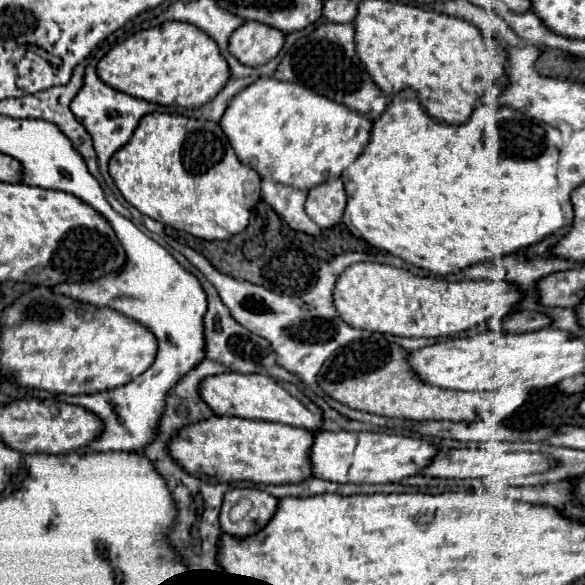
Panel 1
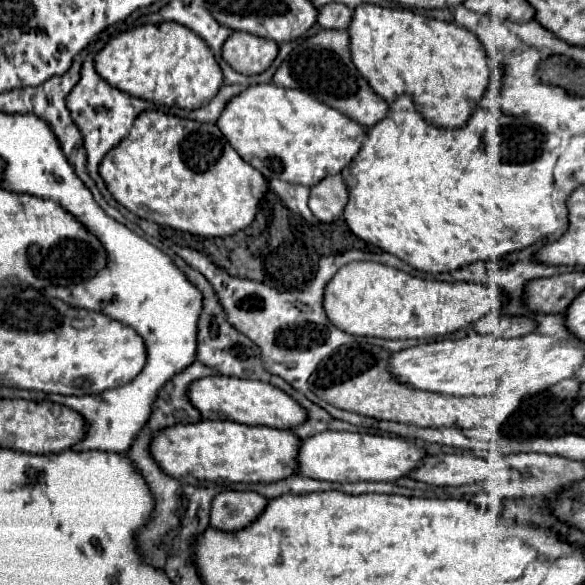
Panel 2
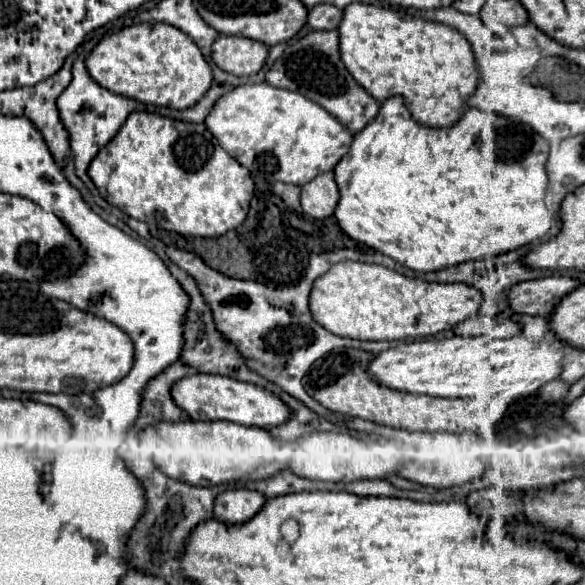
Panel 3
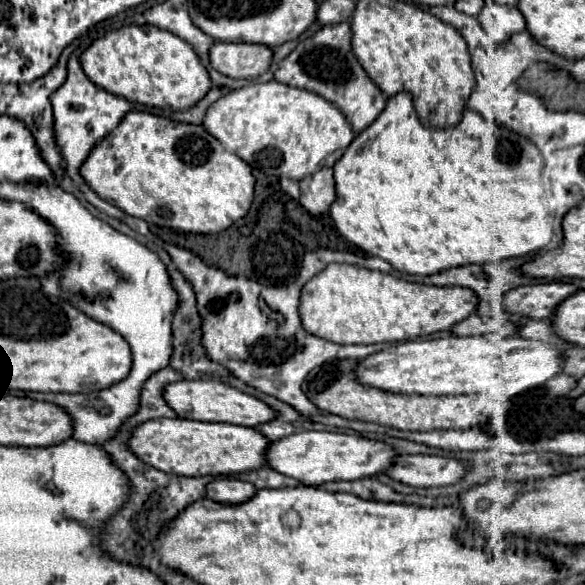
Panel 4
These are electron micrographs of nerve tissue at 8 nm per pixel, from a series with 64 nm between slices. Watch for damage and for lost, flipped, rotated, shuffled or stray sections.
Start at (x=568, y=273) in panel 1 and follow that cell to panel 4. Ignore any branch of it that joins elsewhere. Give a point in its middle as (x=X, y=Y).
(x=535, y=302)

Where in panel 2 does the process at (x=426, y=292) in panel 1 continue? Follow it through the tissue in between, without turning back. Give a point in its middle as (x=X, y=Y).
(x=367, y=299)

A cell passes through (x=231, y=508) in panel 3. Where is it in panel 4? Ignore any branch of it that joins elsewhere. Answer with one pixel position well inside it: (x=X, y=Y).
(x=226, y=491)

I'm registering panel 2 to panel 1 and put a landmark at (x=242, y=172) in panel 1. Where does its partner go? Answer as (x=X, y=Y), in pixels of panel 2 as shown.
(x=249, y=170)

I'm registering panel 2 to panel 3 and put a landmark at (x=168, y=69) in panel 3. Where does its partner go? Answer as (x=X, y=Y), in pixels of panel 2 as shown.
(x=173, y=69)

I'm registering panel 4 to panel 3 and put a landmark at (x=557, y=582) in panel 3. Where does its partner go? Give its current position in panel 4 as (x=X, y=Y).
(x=557, y=578)

